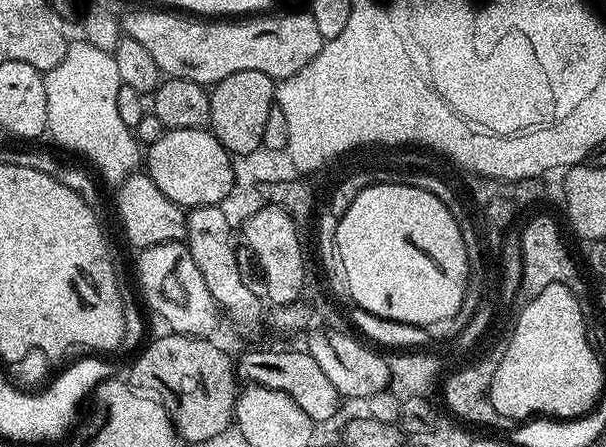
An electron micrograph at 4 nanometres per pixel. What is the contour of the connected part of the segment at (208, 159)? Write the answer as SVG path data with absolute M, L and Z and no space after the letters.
M181 128L167 130L162 136L146 147L145 172L178 206L218 206L228 198L235 186L237 171L232 155L217 140L210 129Z

